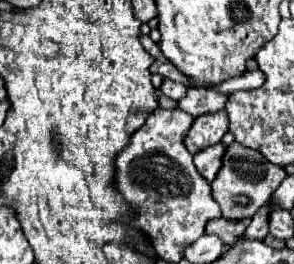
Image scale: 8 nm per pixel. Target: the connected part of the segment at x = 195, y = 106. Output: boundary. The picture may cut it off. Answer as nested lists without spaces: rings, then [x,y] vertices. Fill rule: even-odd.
[[[188,88],[186,96],[182,100],[178,100],[178,106],[186,112],[190,112],[192,116],[200,116],[206,112],[218,112],[224,108],[228,96],[210,90],[210,88]]]

